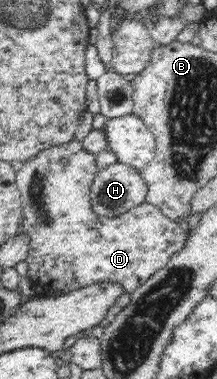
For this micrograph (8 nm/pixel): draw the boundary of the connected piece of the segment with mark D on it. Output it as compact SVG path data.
M75 139L37 153L17 169L16 185L20 191L24 215L22 225L30 238L25 277L30 279L34 287L53 294L75 291L99 281L110 281L131 293L156 271L163 269L171 256L185 246L188 233L177 221L169 219L161 209L150 203L143 202L117 217L99 217L90 204L90 188L99 171L96 154L87 152L83 143Z

